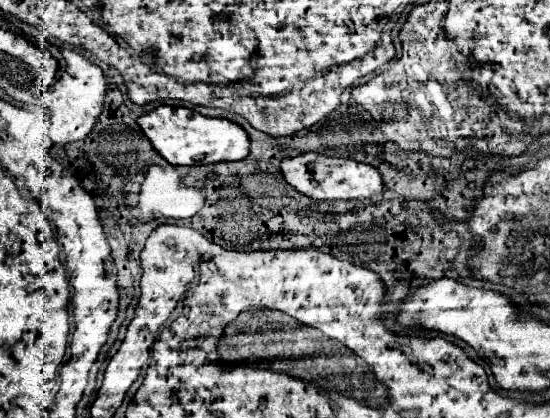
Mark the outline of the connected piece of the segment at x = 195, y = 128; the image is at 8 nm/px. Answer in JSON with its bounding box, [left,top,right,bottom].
[138,106,250,166]

